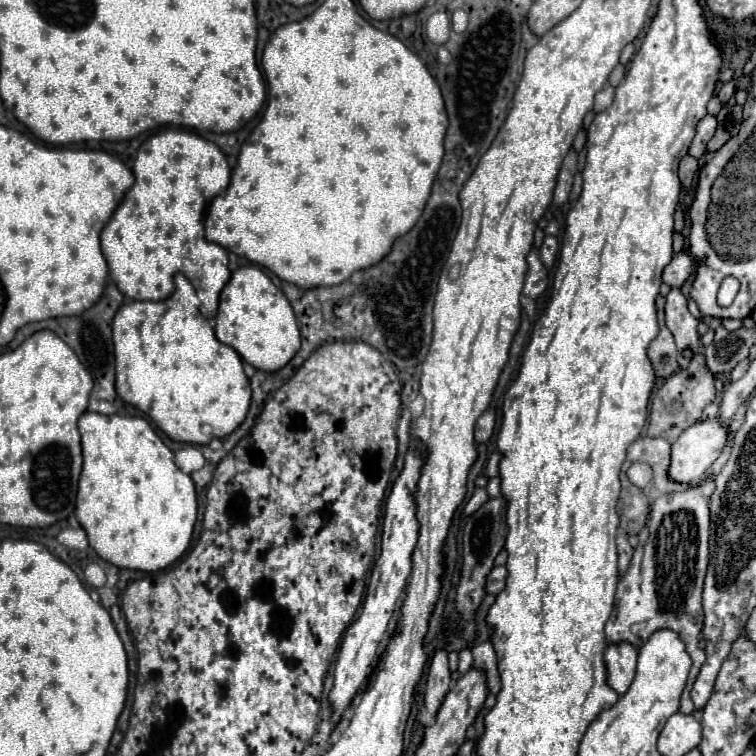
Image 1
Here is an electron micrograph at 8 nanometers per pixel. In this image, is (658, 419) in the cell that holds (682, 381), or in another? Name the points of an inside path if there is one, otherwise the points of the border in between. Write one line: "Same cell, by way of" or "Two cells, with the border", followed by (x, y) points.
Same cell, by way of (667, 405)

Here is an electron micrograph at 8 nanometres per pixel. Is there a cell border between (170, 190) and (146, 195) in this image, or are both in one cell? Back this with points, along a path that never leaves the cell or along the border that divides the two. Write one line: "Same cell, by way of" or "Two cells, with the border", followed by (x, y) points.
Same cell, by way of (157, 189)

